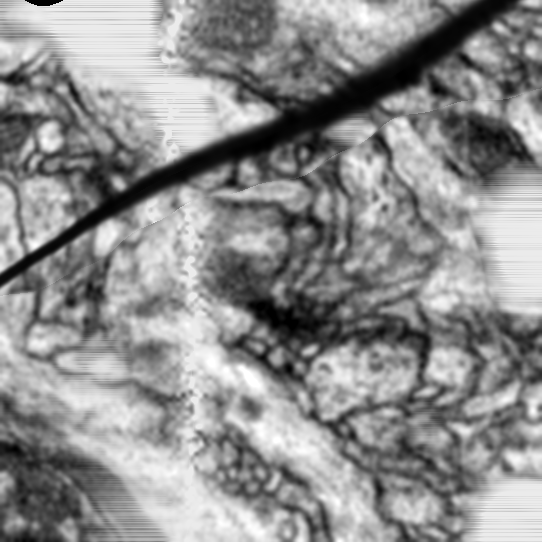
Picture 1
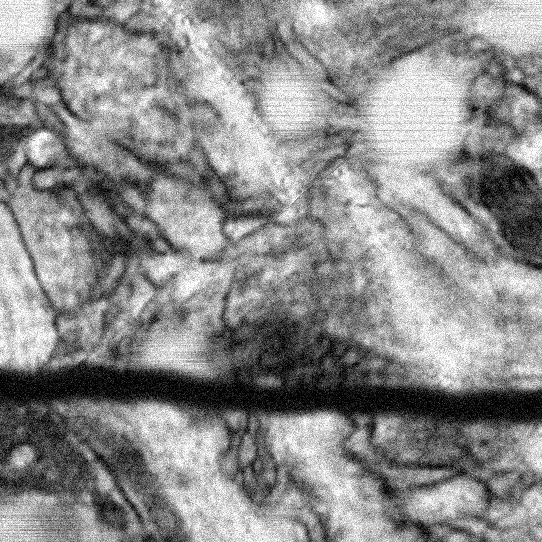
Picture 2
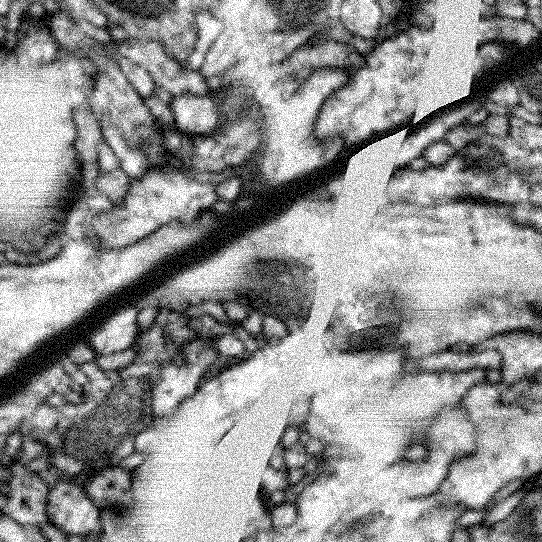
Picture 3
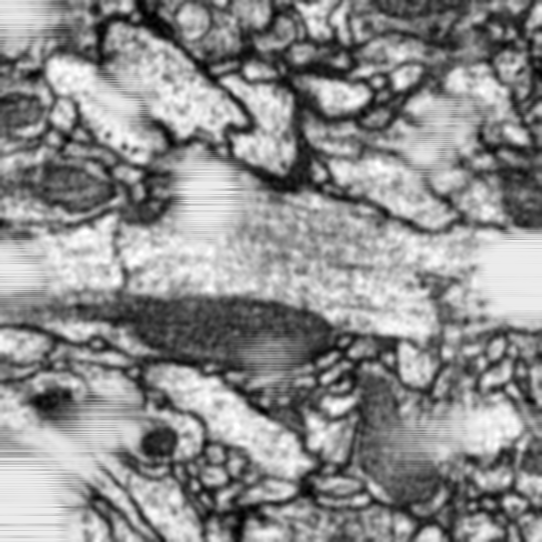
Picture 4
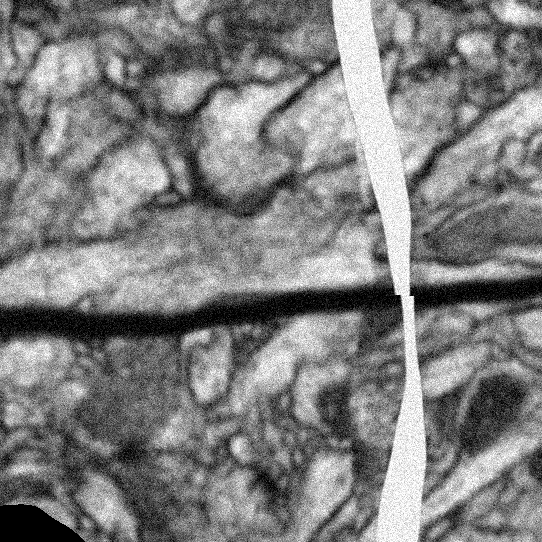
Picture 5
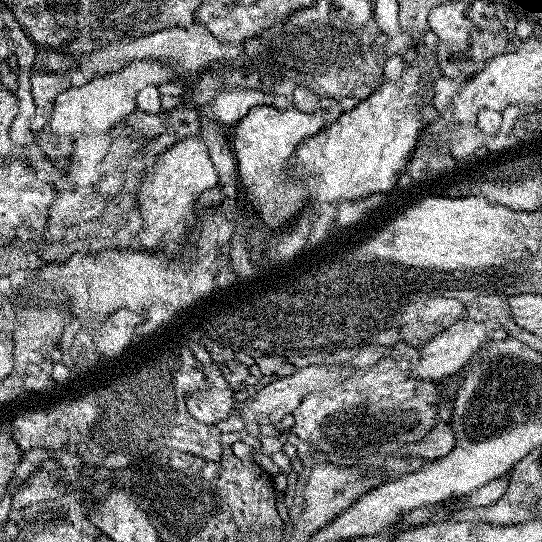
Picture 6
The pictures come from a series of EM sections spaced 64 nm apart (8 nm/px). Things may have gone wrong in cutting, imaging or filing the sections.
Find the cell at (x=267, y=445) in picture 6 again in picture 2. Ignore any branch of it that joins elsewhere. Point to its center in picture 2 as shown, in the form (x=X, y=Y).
(x=248, y=451)

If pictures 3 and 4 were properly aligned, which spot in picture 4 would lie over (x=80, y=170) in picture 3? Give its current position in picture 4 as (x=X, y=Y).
(x=478, y=165)

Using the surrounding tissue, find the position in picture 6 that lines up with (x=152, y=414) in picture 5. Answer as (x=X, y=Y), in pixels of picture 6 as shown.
(x=158, y=431)

